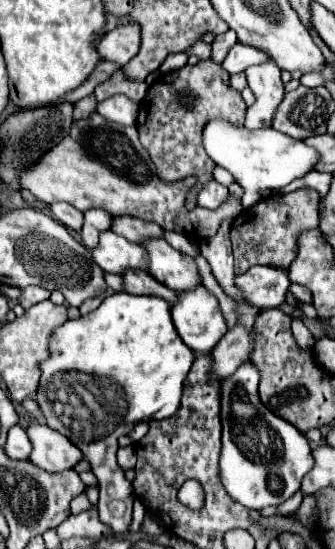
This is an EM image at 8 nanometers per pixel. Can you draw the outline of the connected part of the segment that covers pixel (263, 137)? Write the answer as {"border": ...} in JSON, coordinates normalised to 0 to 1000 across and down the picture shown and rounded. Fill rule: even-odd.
{"border":[[[633,217],[609,231],[609,271],[621,286],[681,308],[704,333],[728,344],[722,355],[722,373],[752,377],[758,370],[776,366],[776,348],[806,344],[830,348],[866,330],[913,319],[919,311],[937,308],[949,293],[949,279],[907,264],[907,257],[890,257],[854,242],[836,242],[812,231],[794,235],[740,235],[740,231],[710,231],[699,224],[681,224],[675,217]]]}

